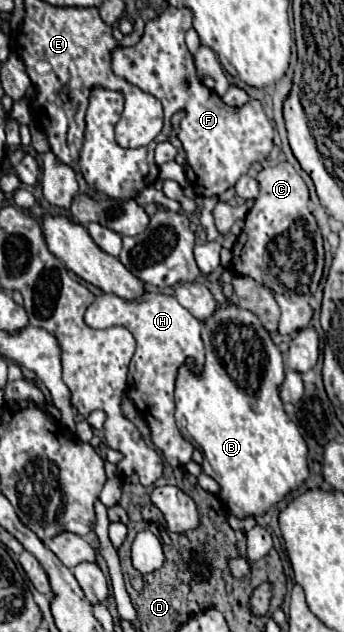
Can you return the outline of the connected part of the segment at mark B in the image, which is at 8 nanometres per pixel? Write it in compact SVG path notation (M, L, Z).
M226 305L226 307L220 307L216 311L216 315L208 321L208 323L202 323L202 339L204 339L204 347L206 347L206 365L204 365L204 373L200 377L194 377L190 371L188 371L188 365L184 365L180 371L178 371L178 381L176 381L174 397L176 401L175 417L177 426L179 429L186 429L192 436L183 436L189 439L196 449L203 453L204 451L204 463L202 463L202 469L206 475L210 475L218 485L220 485L220 493L222 493L222 499L228 507L228 511L238 517L238 519L248 519L248 517L260 517L260 515L266 515L276 503L280 503L288 493L296 491L302 487L302 483L308 479L310 471L308 471L308 447L306 447L306 441L302 439L296 423L286 415L284 407L282 407L282 399L280 399L280 385L284 383L284 363L282 363L282 355L278 351L278 347L272 343L268 331L264 331L264 327L260 327L256 315L252 315L250 311L244 311L236 305Z

